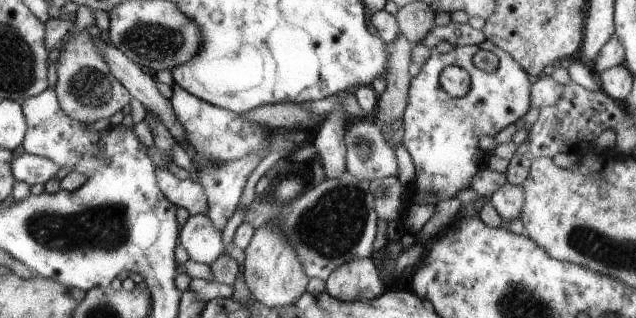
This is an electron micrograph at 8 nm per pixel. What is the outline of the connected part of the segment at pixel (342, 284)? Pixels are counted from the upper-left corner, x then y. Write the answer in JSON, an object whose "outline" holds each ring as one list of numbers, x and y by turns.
{"outline":[[372,258,352,259,334,270,325,281,325,291,344,302,370,301,386,291]]}

